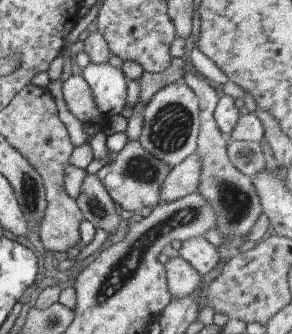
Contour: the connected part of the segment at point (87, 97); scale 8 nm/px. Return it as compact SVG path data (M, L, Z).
M79 74L69 76L62 83L62 93L65 108L82 125L92 125L99 131L107 128L108 114L98 109L90 86Z

